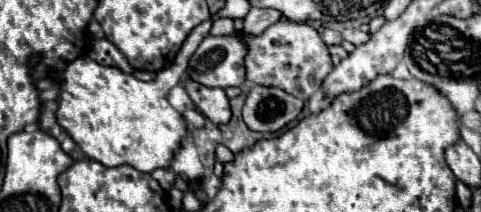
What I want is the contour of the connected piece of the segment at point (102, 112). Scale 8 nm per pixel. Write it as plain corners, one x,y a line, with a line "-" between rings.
210,20
196,26
182,44
180,58
172,66
160,70
154,82
142,82
116,66
100,66
88,56
80,56
68,62
62,70
54,70
50,78
60,92
56,110
58,124
74,138
88,158
104,166
128,164
140,172
170,166
174,152
180,148
186,126
180,112
176,112
166,100
166,94
180,82
194,50
210,32
210,26

